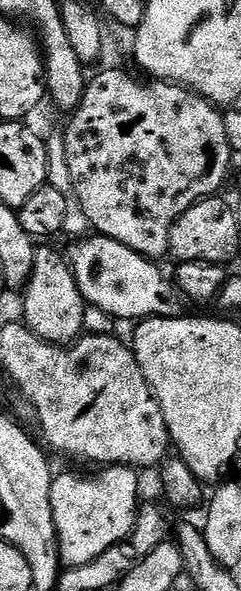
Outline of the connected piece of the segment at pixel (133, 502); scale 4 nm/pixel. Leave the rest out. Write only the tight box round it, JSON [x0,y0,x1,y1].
[51,465,141,568]

